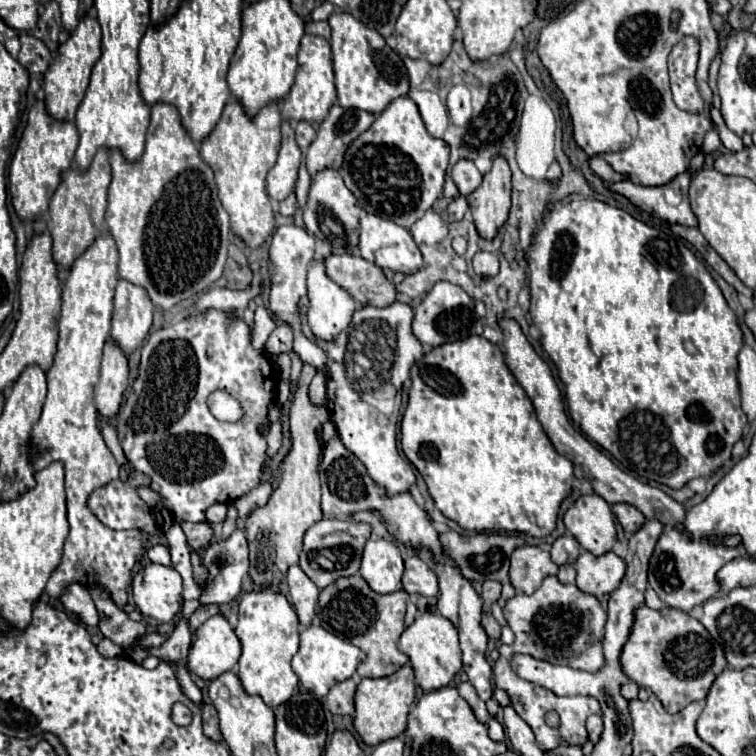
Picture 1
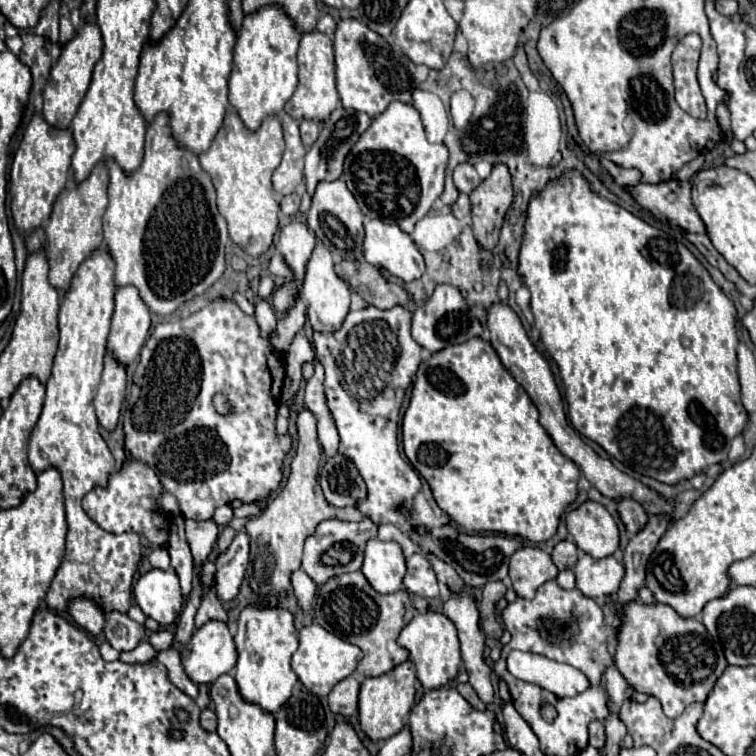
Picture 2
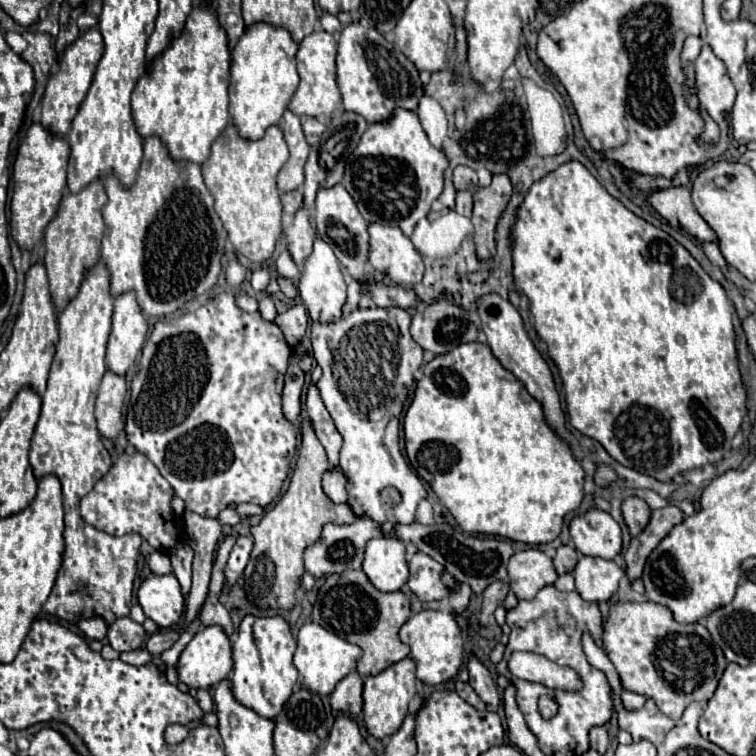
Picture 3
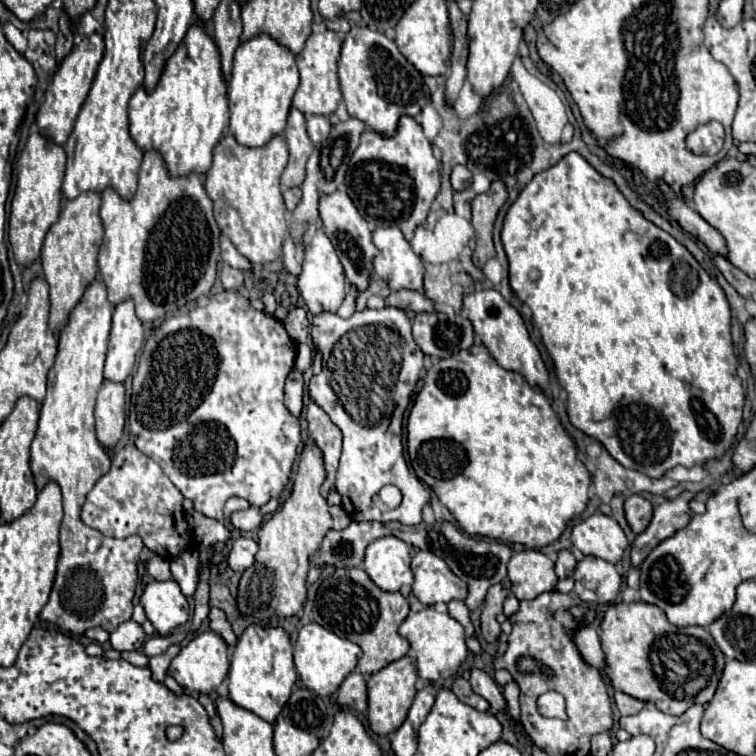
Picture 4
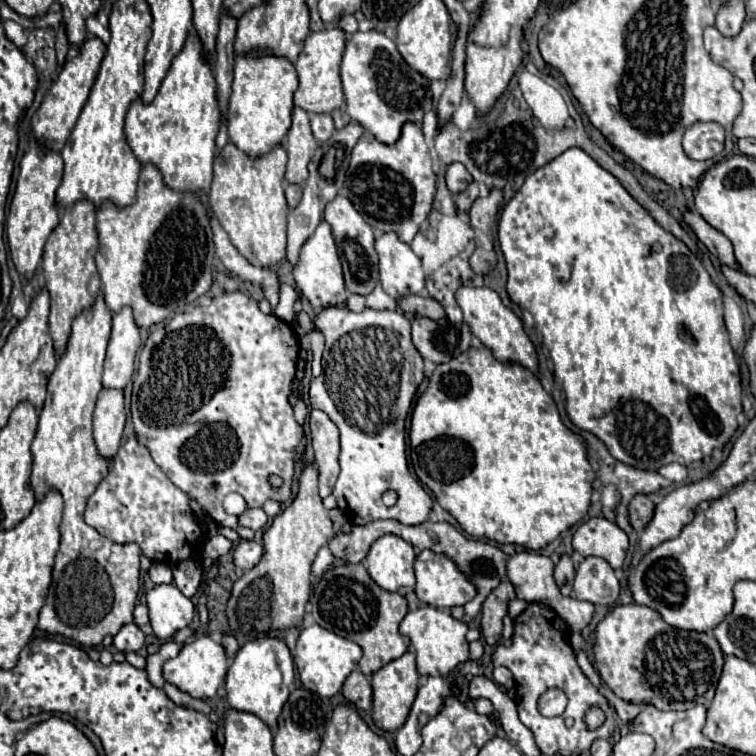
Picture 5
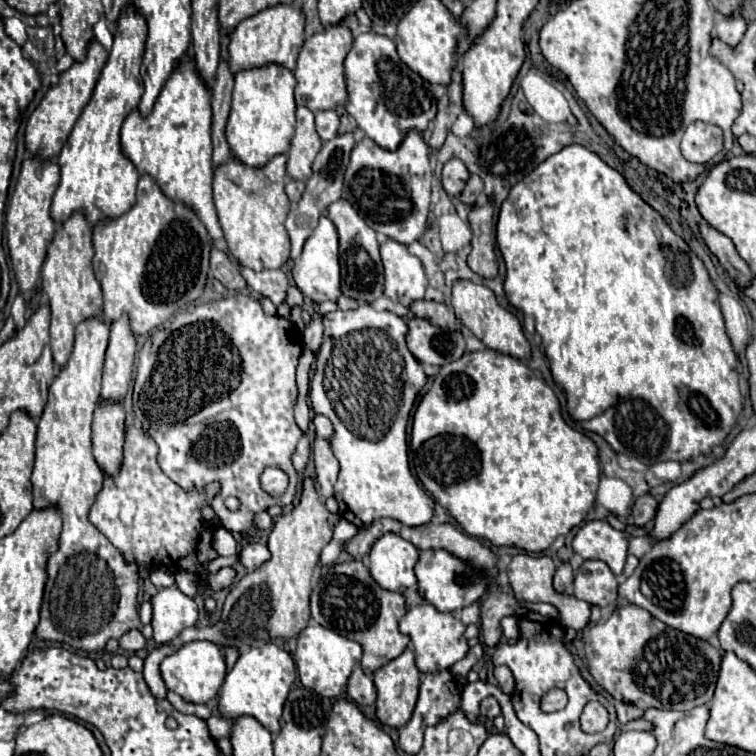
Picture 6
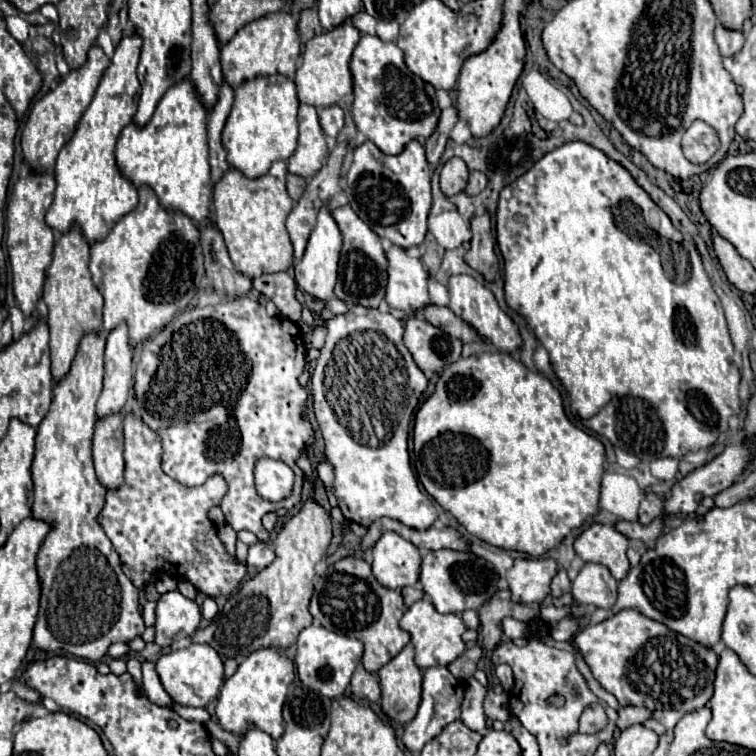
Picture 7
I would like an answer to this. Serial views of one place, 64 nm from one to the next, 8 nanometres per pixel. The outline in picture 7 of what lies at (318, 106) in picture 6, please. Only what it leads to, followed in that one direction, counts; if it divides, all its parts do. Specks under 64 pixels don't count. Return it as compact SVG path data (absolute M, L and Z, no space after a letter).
M348 22L336 26L330 32L324 32L320 36L314 36L306 42L306 50L302 54L302 64L296 70L296 94L300 104L310 104L314 108L328 108L338 104L340 98L352 92L352 74L348 68L352 50L356 42L360 40L358 30Z

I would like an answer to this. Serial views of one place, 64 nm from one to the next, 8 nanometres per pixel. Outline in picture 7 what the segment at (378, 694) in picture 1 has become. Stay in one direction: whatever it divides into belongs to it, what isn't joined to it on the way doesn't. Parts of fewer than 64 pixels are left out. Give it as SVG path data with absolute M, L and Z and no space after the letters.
M406 644L398 656L380 668L378 682L382 688L382 712L398 724L410 722L416 716L422 690L422 672L414 664L412 644Z

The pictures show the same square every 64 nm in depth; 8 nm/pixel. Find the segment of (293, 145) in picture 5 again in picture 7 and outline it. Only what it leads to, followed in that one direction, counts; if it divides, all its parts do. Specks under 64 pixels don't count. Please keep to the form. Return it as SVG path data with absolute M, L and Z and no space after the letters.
M302 104L298 108L298 128L298 146L288 158L288 172L310 180L316 174L316 170L320 170L328 154L326 136L320 130L314 106Z

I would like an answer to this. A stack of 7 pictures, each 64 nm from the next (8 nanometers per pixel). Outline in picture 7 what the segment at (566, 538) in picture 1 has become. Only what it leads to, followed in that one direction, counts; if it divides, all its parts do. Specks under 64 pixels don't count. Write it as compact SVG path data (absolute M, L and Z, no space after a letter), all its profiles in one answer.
M562 568L552 580L552 598L566 598L570 592L570 578L568 572Z

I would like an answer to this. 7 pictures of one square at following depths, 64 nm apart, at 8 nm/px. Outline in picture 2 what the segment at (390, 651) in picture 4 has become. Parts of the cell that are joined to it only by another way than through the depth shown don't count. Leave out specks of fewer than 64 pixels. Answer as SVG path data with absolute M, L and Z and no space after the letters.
M348 572L336 578L330 578L320 590L316 598L316 620L324 630L336 634L358 646L364 654L364 662L358 664L358 674L362 676L382 676L394 670L398 664L408 660L408 652L396 644L396 634L408 624L416 608L412 606L408 592L400 590L396 594L376 594L376 590L368 584L362 572Z

